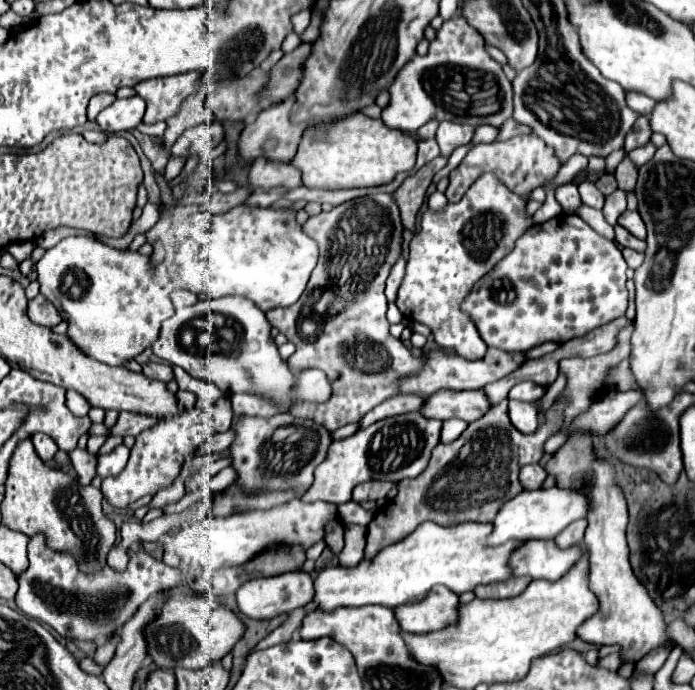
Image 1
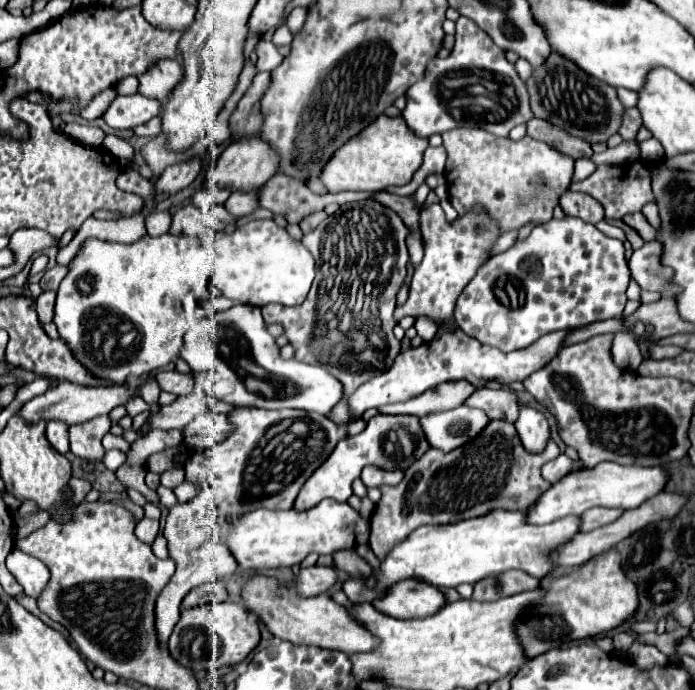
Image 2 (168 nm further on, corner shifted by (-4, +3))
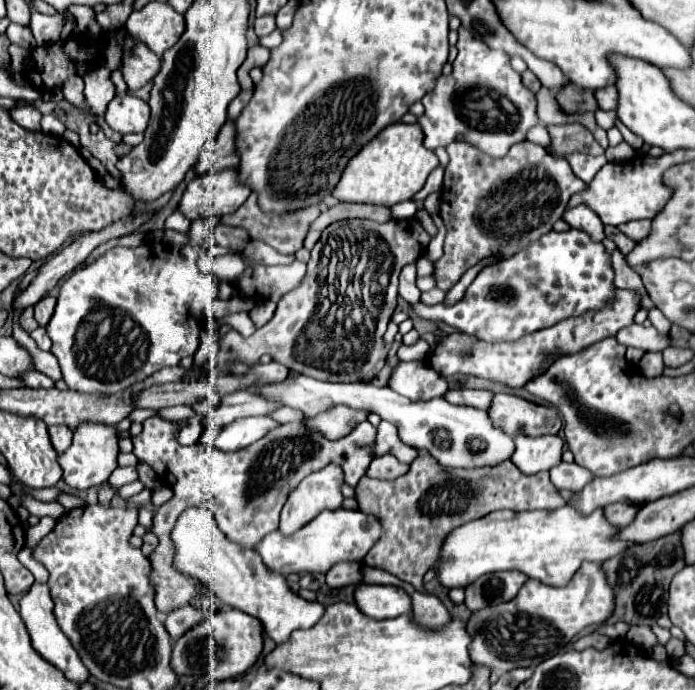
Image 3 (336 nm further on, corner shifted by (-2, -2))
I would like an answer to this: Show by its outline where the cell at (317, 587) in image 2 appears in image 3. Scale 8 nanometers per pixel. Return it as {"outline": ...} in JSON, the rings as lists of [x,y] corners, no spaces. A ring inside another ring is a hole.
{"outline":[[[344,561],[344,563],[338,563],[334,565],[324,581],[328,587],[344,587],[344,585],[356,585],[360,583],[362,579],[362,573],[360,573],[360,567],[362,563],[356,563],[356,561]]]}

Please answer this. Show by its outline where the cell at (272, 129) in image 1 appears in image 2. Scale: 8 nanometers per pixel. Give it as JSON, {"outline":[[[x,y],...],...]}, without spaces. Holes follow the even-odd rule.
{"outline":[[[244,138],[244,142],[232,142],[216,160],[216,164],[208,170],[208,178],[206,178],[206,186],[210,188],[226,188],[230,192],[250,192],[260,188],[264,182],[268,182],[268,178],[272,178],[278,170],[278,158],[272,152],[272,148],[256,138]]]}

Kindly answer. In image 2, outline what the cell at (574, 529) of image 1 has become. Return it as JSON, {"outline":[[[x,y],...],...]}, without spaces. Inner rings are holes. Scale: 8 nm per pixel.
{"outline":[[[592,508],[592,510],[586,510],[582,514],[582,526],[580,526],[580,532],[590,532],[590,530],[596,530],[604,524],[610,524],[612,520],[620,518],[620,512],[622,510],[610,510],[610,508]]]}

